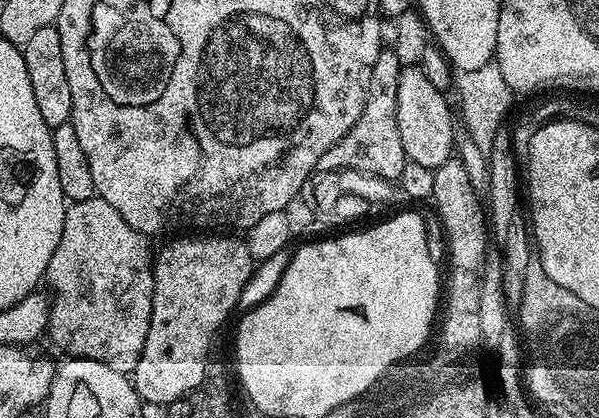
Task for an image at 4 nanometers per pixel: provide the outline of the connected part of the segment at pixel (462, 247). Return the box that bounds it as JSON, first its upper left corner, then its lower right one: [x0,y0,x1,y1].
[430,159,490,274]

